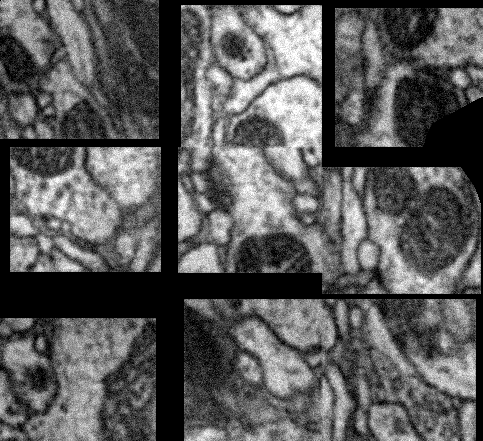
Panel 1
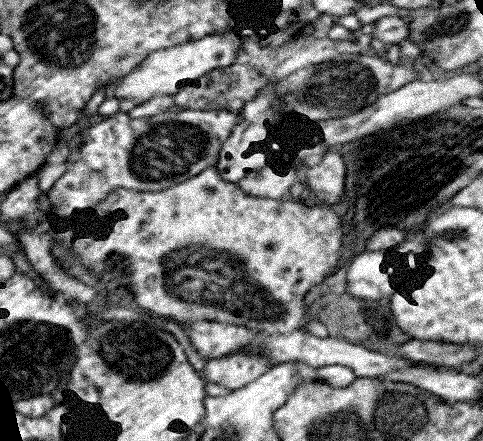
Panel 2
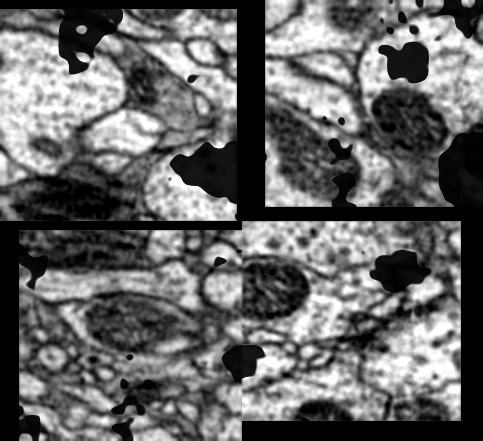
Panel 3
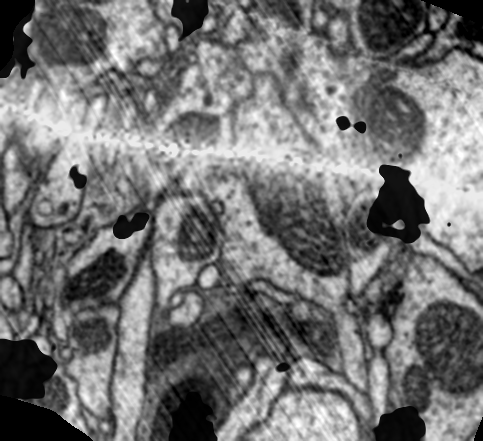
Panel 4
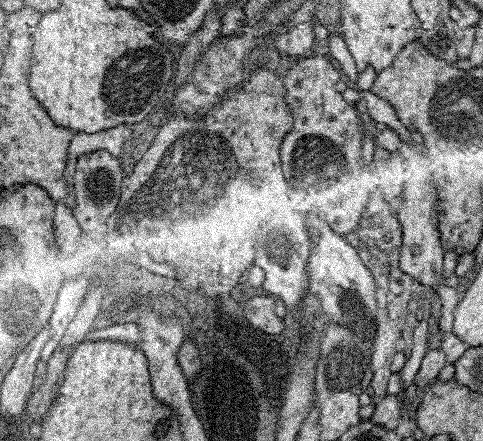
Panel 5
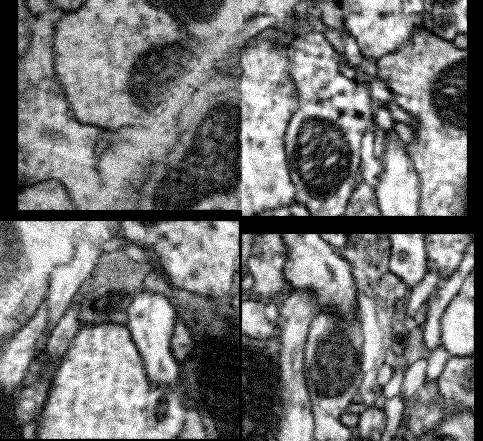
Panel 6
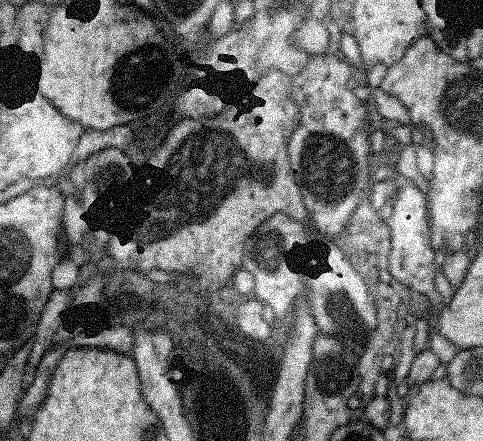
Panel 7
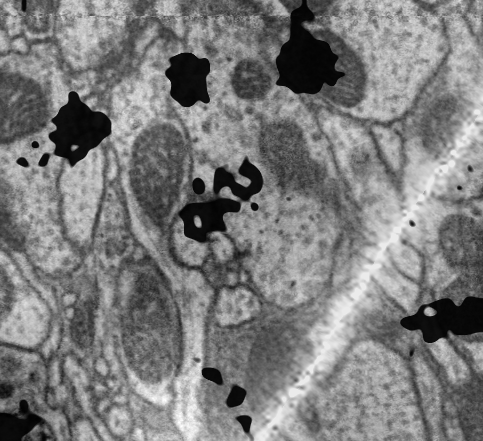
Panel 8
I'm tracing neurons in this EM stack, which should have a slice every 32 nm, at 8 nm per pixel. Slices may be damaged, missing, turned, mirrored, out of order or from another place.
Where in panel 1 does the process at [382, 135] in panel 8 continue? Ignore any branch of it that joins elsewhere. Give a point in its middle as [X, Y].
[239, 50]

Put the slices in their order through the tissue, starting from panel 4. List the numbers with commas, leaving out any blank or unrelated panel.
4, 7, 5, 1, 6, 2, 3, 8

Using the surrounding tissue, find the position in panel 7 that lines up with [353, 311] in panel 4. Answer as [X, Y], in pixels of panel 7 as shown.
[95, 267]

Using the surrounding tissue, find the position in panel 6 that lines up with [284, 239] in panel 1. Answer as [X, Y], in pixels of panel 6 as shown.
[443, 113]

